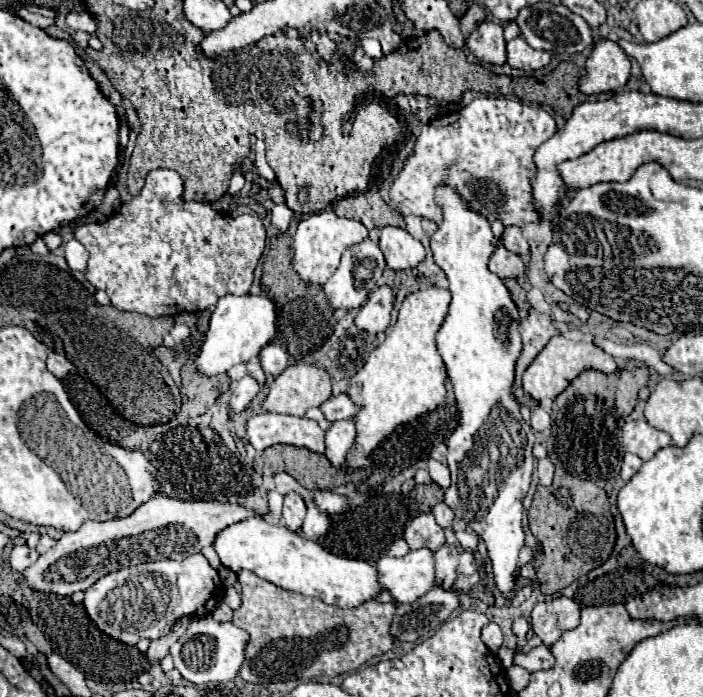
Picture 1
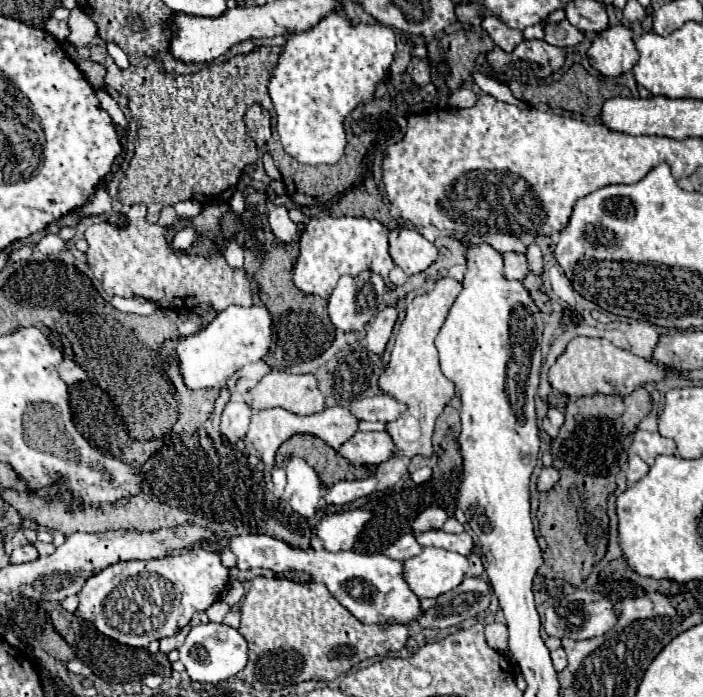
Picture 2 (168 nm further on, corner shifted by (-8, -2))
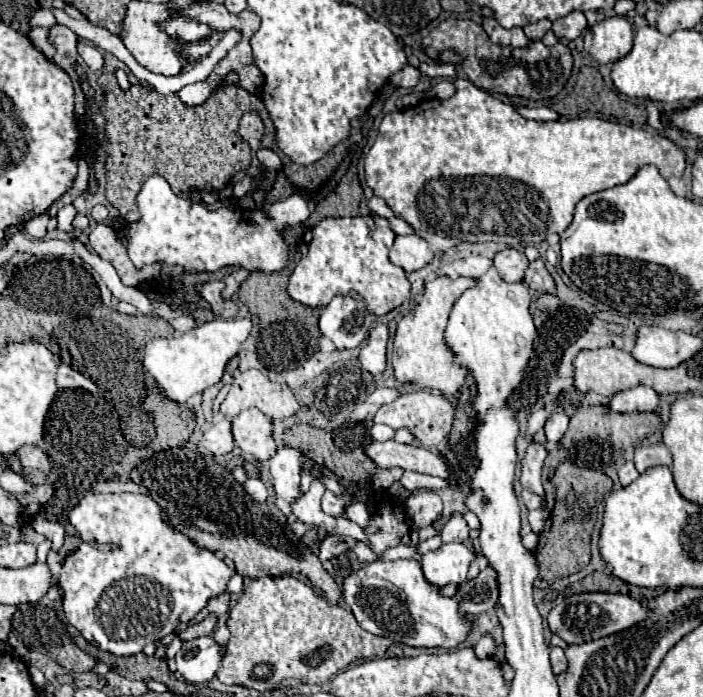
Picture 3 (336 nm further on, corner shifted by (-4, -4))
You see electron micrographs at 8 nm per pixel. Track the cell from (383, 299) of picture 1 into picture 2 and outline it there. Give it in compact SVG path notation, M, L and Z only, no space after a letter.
M386 307L382 311L376 313L376 317L368 323L366 327L366 343L368 343L368 349L376 355L382 355L390 335L392 335L392 329L394 329L394 323L398 319L398 311L396 307Z

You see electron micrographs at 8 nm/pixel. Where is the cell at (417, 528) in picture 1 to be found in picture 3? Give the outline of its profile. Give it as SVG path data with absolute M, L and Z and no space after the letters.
M416 491L406 501L406 515L412 529L432 525L442 513L442 499L434 491Z

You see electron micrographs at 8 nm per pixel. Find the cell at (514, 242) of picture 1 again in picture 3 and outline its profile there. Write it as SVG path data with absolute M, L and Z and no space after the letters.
M536 259L534 263L530 263L530 267L526 271L526 277L524 277L524 283L538 293L550 293L550 291L556 289L556 283L554 283L552 275L548 273L542 259Z

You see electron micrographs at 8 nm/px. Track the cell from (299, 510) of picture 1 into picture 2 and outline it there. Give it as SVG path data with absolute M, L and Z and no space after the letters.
M294 457L286 467L286 477L288 477L288 485L284 491L286 503L304 519L312 519L322 497L320 479L316 471L304 459Z

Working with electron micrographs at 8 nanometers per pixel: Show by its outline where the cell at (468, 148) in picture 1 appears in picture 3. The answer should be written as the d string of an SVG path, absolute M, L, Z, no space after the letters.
M456 77L452 83L456 87L456 93L450 99L426 99L420 105L416 105L416 107L388 113L382 119L382 125L378 129L378 137L376 137L374 145L370 147L366 159L364 159L364 179L366 179L366 185L374 191L376 197L386 201L386 205L394 211L396 217L400 217L406 223L410 223L422 235L426 235L426 233L444 233L448 237L454 237L454 239L460 239L460 241L468 241L468 243L494 241L494 243L510 245L514 249L522 249L526 245L536 245L536 243L544 241L550 233L564 233L564 229L572 223L574 207L576 207L576 203L582 197L626 183L642 165L658 167L658 171L660 171L660 175L664 179L682 177L682 173L684 173L686 161L684 161L684 153L680 151L680 147L674 145L670 139L660 135L660 131L656 131L652 127L622 125L622 123L604 121L604 119L596 119L596 117L572 119L572 121L528 121L512 105L508 105L508 103L500 101L498 97L494 97L494 95L474 87L468 79Z

